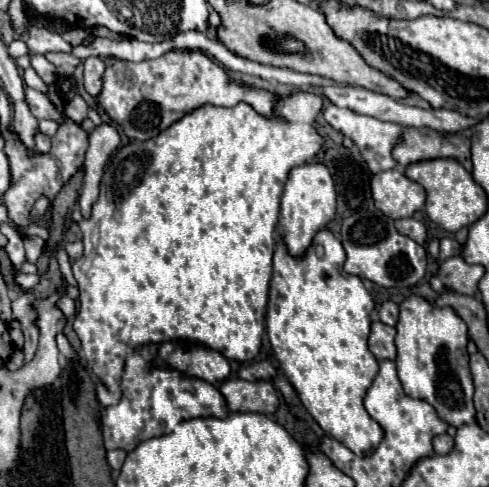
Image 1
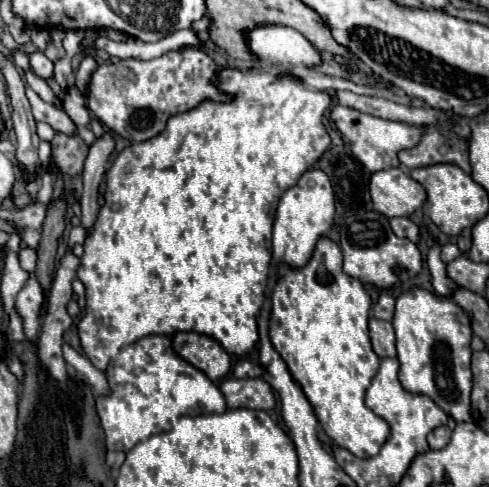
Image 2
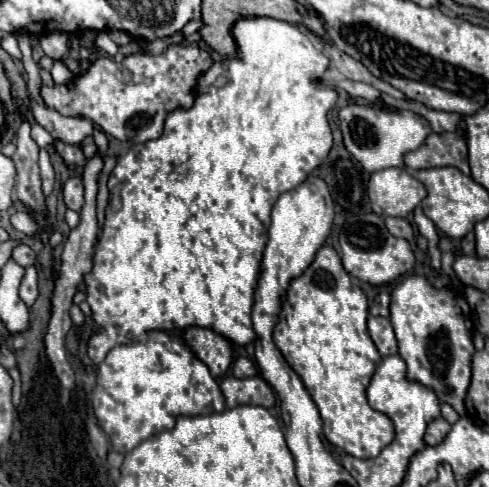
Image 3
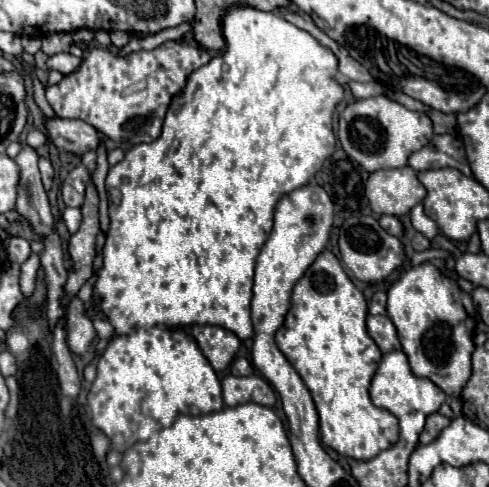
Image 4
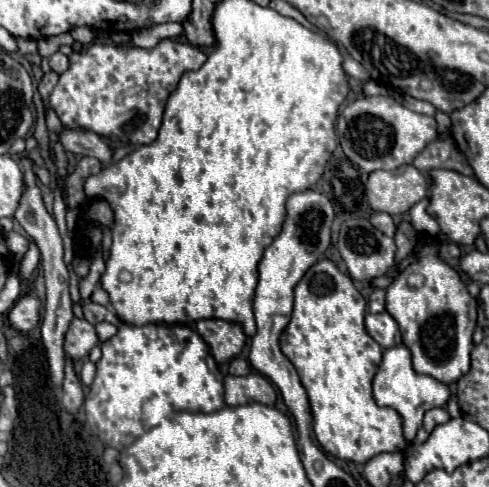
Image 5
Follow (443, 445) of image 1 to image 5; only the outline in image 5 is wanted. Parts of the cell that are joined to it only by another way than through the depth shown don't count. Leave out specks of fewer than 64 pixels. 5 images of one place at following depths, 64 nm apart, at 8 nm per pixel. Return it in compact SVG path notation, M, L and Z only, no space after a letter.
M430 408L430 410L424 414L424 422L422 422L422 426L420 426L414 442L416 442L416 444L424 444L424 442L428 440L428 436L430 436L432 428L438 426L438 424L444 424L444 422L448 422L448 420L450 420L450 414L448 414L446 408Z

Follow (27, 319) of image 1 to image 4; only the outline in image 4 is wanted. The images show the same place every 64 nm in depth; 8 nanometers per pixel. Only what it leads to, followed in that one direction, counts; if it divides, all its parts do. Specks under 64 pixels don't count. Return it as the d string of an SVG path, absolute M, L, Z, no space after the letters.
M32 252L30 258L26 262L22 262L22 266L20 266L20 288L22 288L24 296L30 296L34 292L38 268L40 268L40 258L36 252Z

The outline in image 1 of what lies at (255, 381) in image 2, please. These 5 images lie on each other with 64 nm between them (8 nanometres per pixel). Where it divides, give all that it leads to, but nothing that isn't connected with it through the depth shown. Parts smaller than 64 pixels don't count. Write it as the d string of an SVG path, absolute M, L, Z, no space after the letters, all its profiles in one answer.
M226 378L220 384L230 412L264 412L272 414L278 408L278 394L270 380L248 382L242 378Z

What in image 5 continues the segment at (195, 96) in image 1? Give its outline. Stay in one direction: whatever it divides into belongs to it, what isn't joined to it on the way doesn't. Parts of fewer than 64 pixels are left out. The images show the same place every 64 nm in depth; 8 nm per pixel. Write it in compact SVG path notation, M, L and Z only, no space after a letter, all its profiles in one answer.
M160 40L154 48L92 44L86 52L72 54L68 70L60 74L50 94L50 106L68 130L90 130L108 140L124 140L136 146L150 144L158 136L168 96L176 90L186 70L204 64L206 54L176 40Z

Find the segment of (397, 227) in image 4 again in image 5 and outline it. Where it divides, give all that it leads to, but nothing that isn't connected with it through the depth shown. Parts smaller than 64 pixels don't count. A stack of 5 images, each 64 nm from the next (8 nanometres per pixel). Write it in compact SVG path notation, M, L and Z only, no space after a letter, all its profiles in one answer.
M374 212L374 214L370 216L370 222L372 222L380 232L384 232L386 236L394 236L396 224L392 222L392 218L390 218L386 212Z

